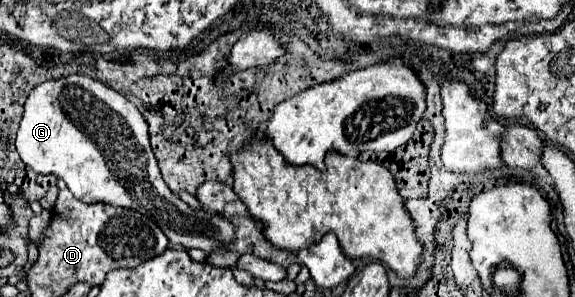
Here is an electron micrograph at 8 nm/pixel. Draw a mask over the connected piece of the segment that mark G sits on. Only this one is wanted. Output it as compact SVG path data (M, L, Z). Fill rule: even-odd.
M70 74L60 80L50 80L36 86L26 104L24 116L18 128L16 150L26 166L30 166L38 174L54 174L66 182L70 192L86 204L102 202L120 208L132 208L140 214L152 218L168 240L180 248L200 248L206 254L212 254L230 242L236 240L236 228L222 214L208 212L202 208L190 208L178 194L174 194L162 180L154 152L148 140L148 124L138 112L138 108L126 100L120 92L110 86L92 80L86 74Z

